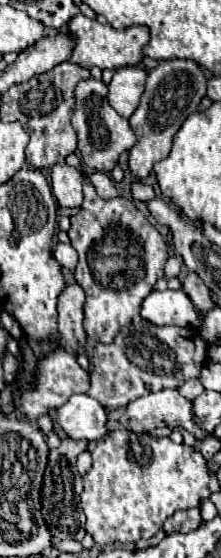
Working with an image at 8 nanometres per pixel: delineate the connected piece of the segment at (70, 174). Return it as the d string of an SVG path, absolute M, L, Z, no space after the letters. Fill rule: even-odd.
M57 163L51 167L51 191L61 207L79 207L83 201L83 175L79 169Z

